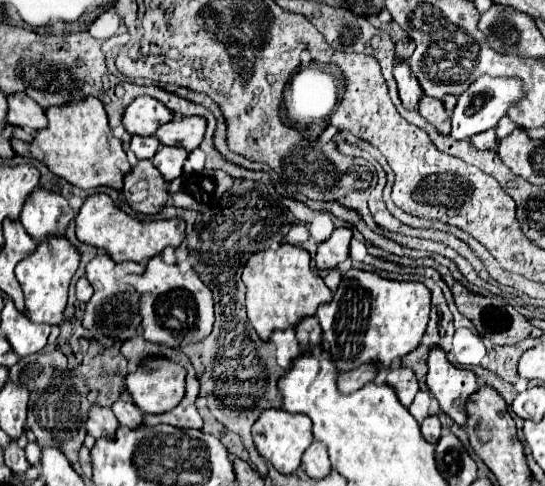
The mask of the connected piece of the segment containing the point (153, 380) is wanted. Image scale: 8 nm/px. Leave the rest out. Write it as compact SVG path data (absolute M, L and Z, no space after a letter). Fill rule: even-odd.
M157 356L127 374L125 386L143 412L169 412L185 396L185 368L171 358Z

